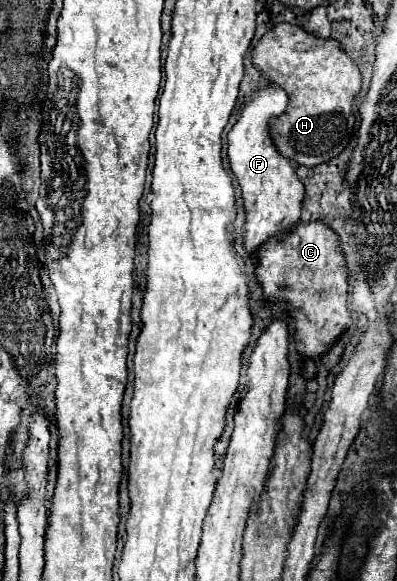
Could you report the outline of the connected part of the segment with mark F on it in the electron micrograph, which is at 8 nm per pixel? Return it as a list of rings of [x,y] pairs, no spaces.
[[[265,83],[245,103],[239,121],[233,125],[233,129],[227,135],[229,141],[227,155],[229,155],[231,171],[241,187],[243,205],[247,211],[247,223],[245,223],[247,251],[255,251],[269,237],[287,231],[301,217],[305,187],[297,177],[297,167],[285,155],[279,153],[279,149],[275,147],[269,135],[269,121],[273,117],[283,115],[287,103],[289,103],[287,93],[279,85]]]

